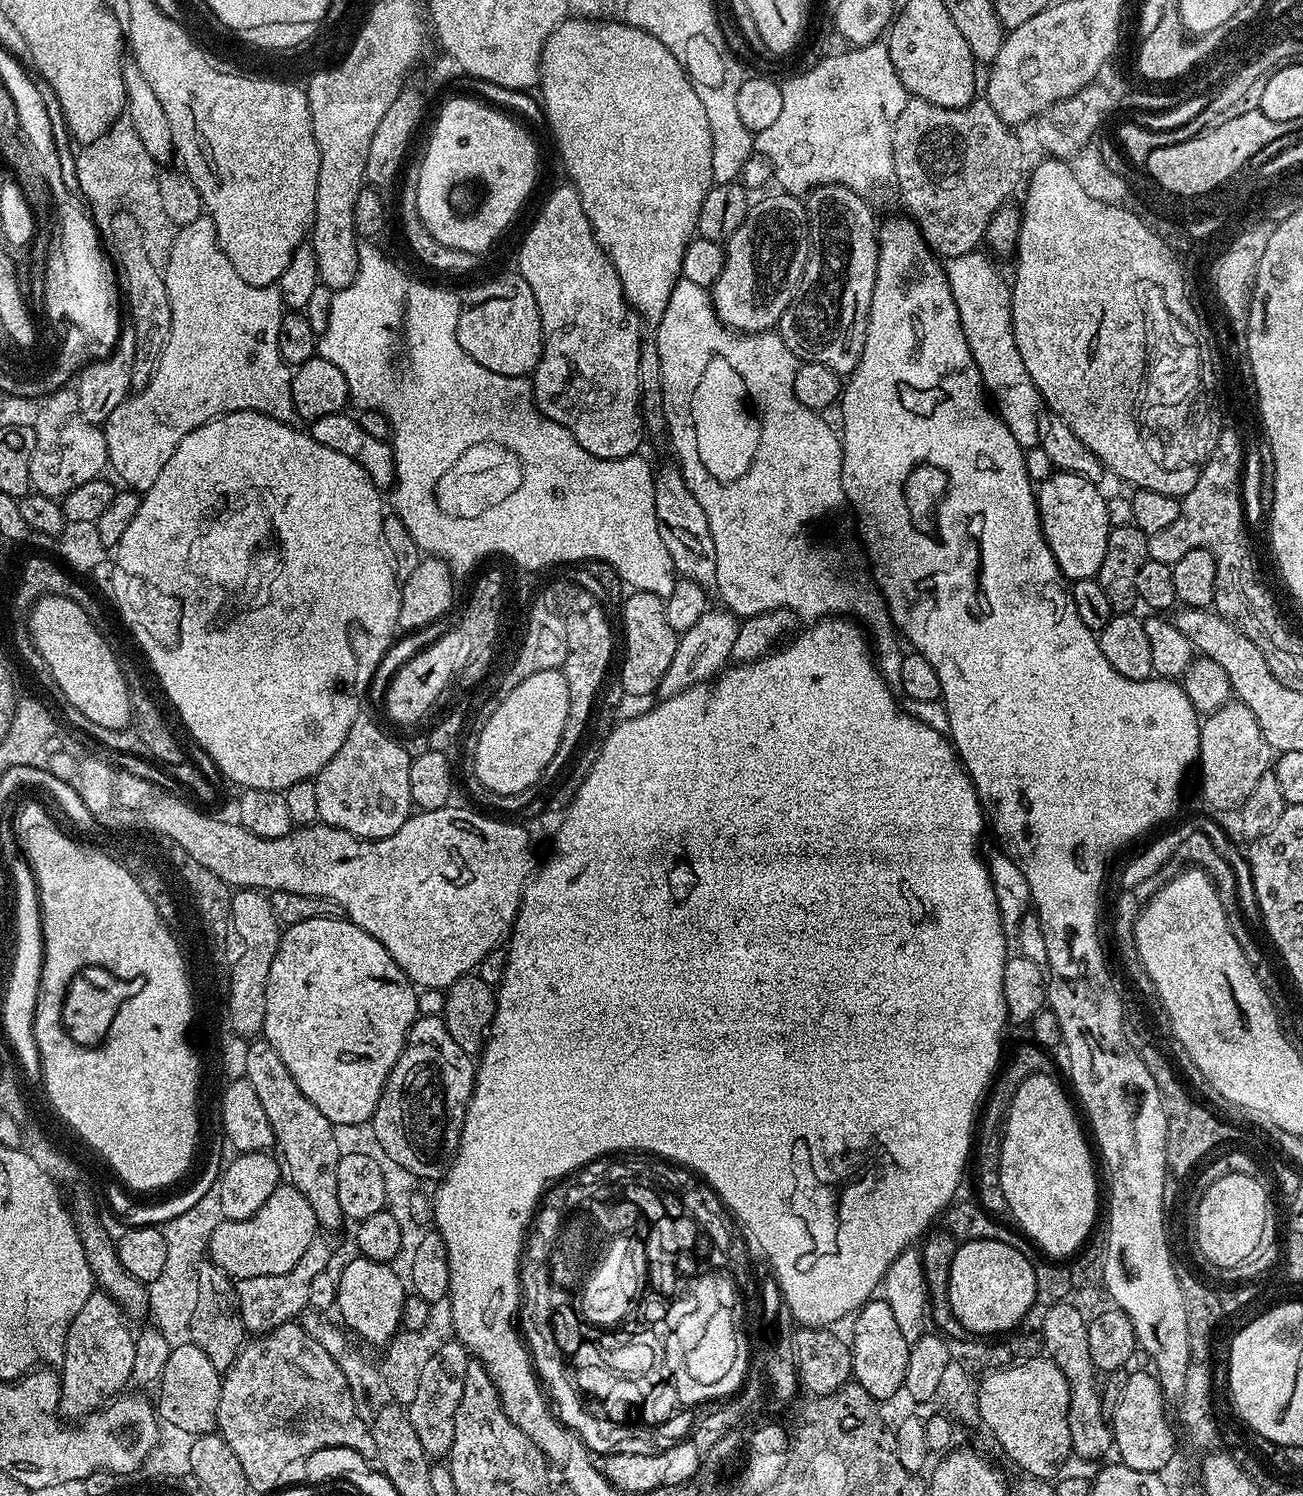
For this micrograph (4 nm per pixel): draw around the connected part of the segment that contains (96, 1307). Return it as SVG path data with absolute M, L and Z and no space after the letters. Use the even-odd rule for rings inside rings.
M93 1290L82 1310L74 1314L64 1339L64 1358L58 1368L60 1377L60 1416L83 1418L112 1403L132 1380L136 1336L128 1329L124 1309L99 1290Z

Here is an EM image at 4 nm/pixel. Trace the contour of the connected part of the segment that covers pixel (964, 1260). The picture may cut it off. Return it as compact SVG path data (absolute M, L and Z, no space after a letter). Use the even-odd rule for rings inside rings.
M966 1240L957 1247L954 1262L950 1266L950 1306L952 1313L962 1322L965 1333L975 1334L980 1338L992 1338L995 1332L1008 1332L1015 1324L1023 1321L1025 1314L1036 1297L1035 1263L1028 1252L1006 1246L1005 1242L988 1240Z

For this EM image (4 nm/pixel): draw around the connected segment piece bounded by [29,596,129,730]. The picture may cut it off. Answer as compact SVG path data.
M41 596L29 614L29 630L32 632L33 646L44 660L44 667L52 671L52 680L60 687L60 692L69 701L71 707L79 710L90 722L98 722L98 726L106 726L109 730L123 724L127 719L128 703L124 694L124 686L120 682L108 649L104 648L101 629L92 623L85 609L78 602L65 596Z

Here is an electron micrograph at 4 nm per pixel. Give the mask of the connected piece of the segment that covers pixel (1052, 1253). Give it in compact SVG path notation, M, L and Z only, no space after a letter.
M1048 1074L1028 1076L1012 1096L1012 1103L1008 1106L1008 1115L1004 1122L1004 1141L1000 1147L1000 1181L1002 1194L1008 1203L1007 1211L1012 1212L1013 1218L1017 1220L1015 1223L1019 1231L1027 1236L1035 1247L1037 1244L1048 1255L1045 1257L1072 1258L1085 1247L1098 1220L1096 1172L1092 1169L1094 1152L1090 1144L1088 1149L1088 1144L1084 1141L1084 1132L1080 1129L1081 1117L1073 1101L1070 1096L1068 1101L1067 1094L1051 1080L1052 1078Z

